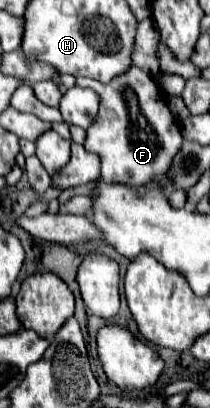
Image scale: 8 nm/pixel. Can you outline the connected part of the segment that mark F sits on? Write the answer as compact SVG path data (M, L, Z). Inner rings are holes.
M131 66L129 72L113 78L109 84L91 78L77 78L77 84L101 96L99 116L87 128L85 148L101 156L101 178L107 180L107 184L137 186L169 168L181 148L183 136L179 132L179 120L169 110L167 94L147 72Z

